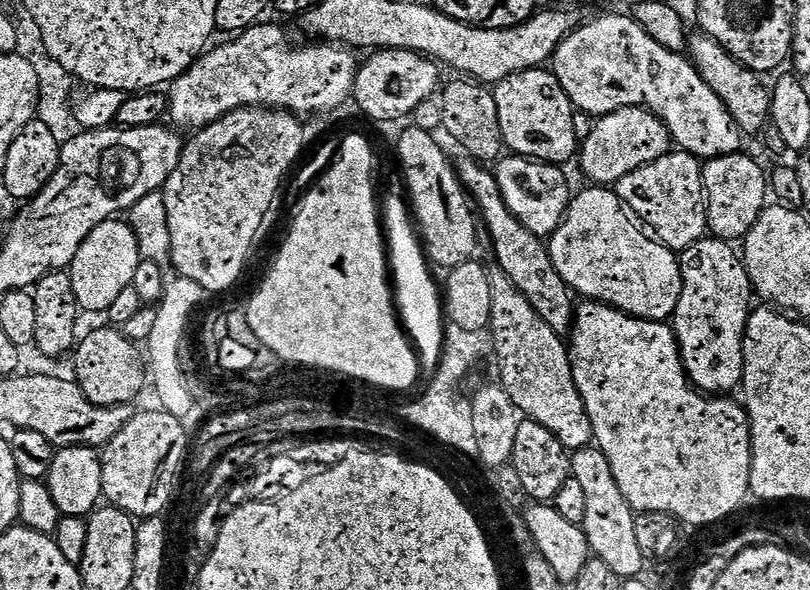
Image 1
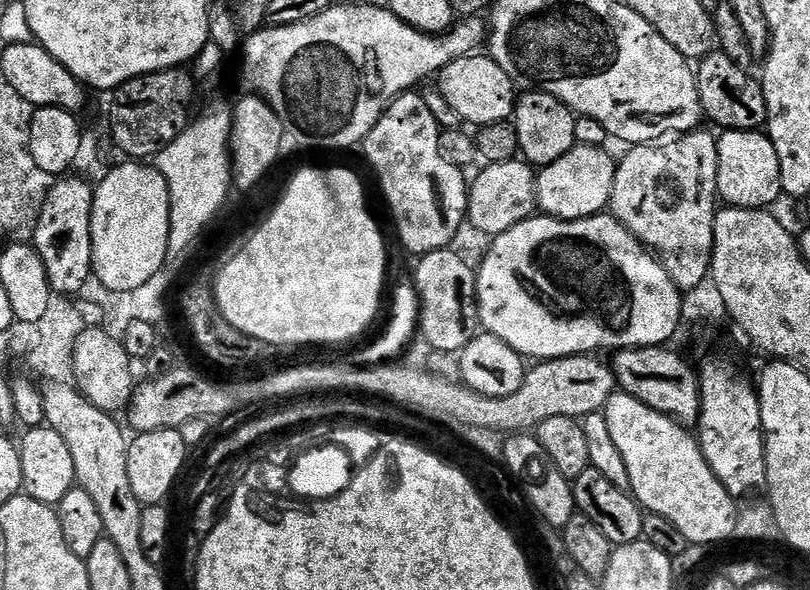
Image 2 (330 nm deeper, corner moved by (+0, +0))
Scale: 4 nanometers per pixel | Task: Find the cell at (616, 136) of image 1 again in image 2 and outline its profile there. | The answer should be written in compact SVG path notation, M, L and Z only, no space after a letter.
M577 143L553 164L545 164L536 176L536 202L539 211L556 220L581 220L601 215L609 207L616 177L615 159L604 153L603 147Z

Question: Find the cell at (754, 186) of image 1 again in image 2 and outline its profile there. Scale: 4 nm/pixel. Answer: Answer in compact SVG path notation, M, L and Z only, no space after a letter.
M721 131L716 141L718 174L716 191L725 205L764 210L782 195L780 163L774 142L763 131Z

